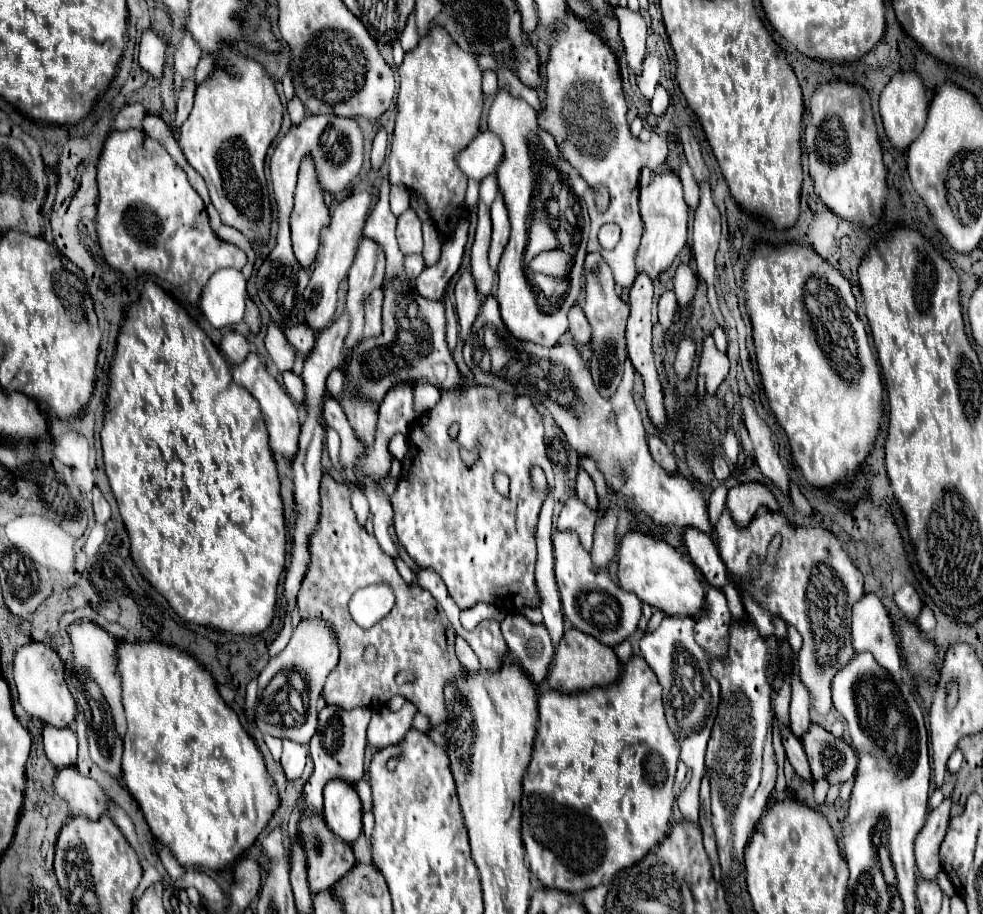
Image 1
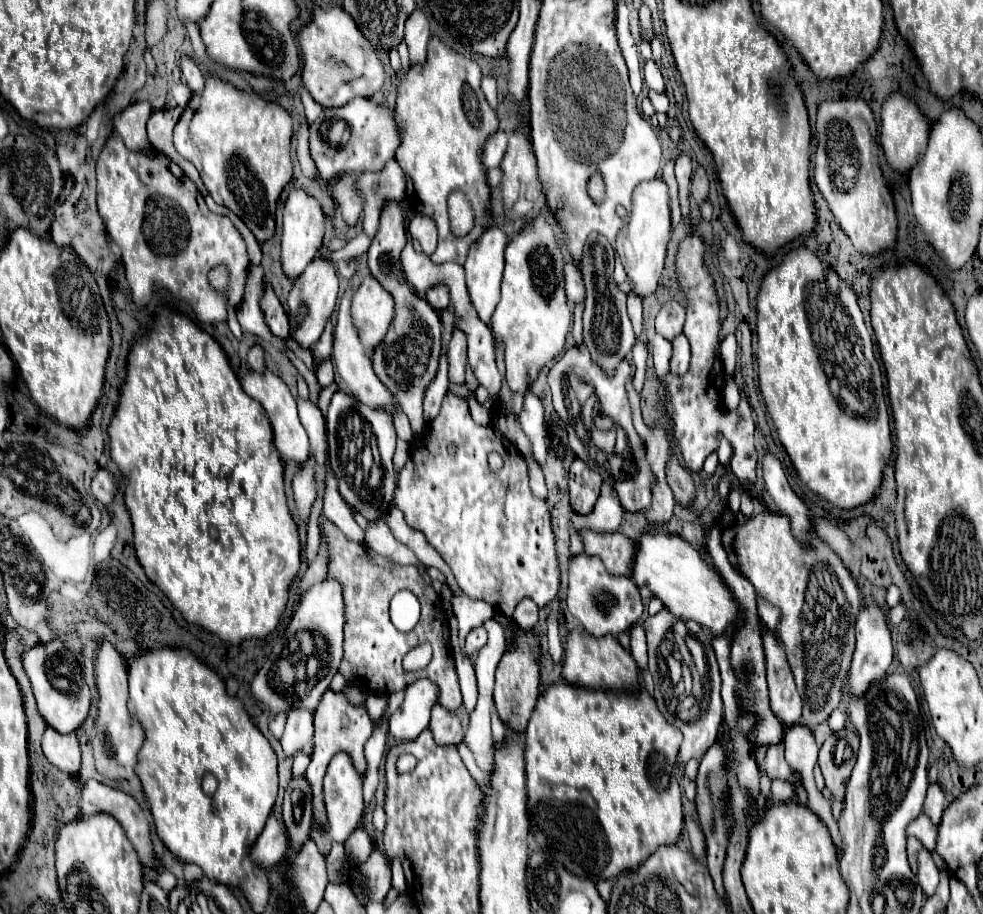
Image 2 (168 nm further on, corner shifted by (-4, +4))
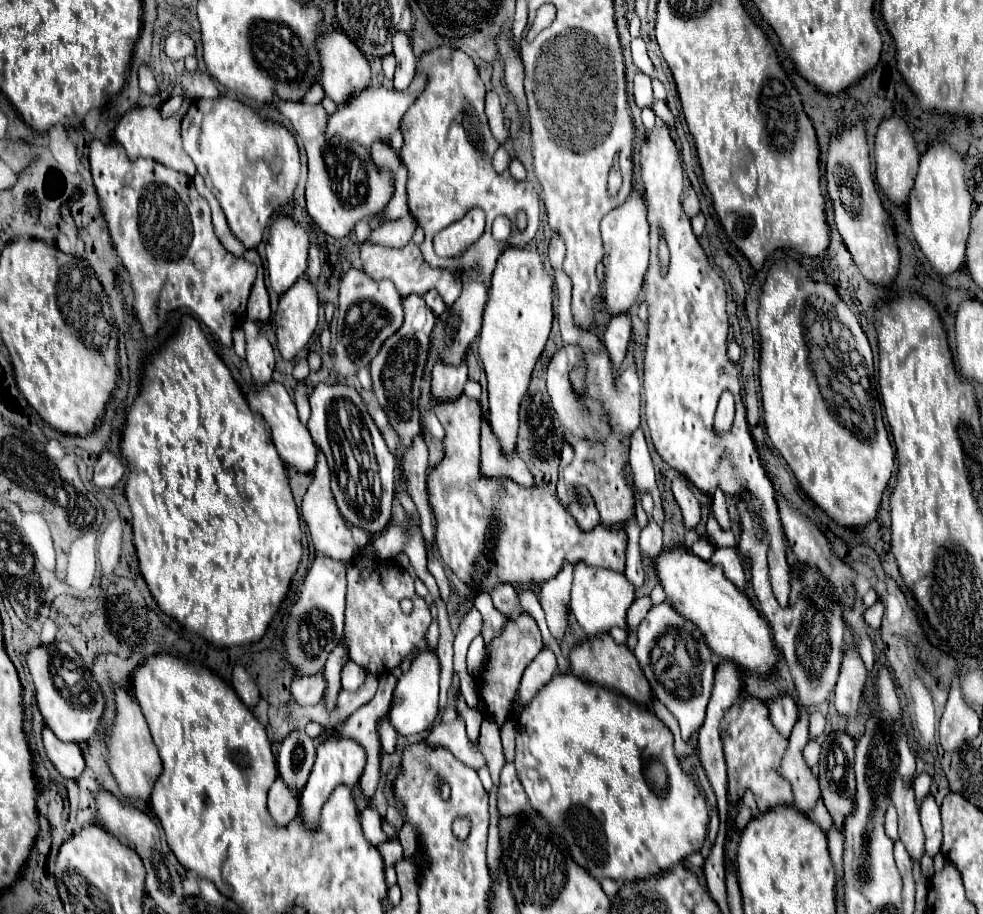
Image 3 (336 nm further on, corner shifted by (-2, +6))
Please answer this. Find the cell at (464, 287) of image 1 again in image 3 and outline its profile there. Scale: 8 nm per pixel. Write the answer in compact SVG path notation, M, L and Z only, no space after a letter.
M438 361L432 371L432 395L436 399L460 397L466 377L468 377L466 361L458 363L458 365L446 365L444 361Z

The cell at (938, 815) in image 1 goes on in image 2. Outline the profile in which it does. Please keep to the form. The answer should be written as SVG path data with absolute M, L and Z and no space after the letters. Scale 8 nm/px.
M908 837L908 845L906 845L906 853L908 853L908 863L910 863L910 869L916 873L916 855L918 855L918 849L924 847L916 837Z

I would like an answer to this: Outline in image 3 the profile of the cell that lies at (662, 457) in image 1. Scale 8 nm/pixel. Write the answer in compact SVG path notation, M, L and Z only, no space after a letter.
M676 477L672 481L672 493L676 497L676 503L680 505L682 509L682 515L684 515L684 525L686 529L694 529L700 521L700 503L692 491L692 487L688 485L686 479L682 477Z

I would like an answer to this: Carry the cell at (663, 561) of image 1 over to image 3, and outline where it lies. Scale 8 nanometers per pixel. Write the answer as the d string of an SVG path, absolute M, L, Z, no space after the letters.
M674 547L660 551L658 557L652 557L648 569L664 587L674 611L698 625L714 653L722 659L738 663L746 671L756 671L760 675L770 673L776 663L770 629L750 599L724 577L720 565L696 557L690 549Z

